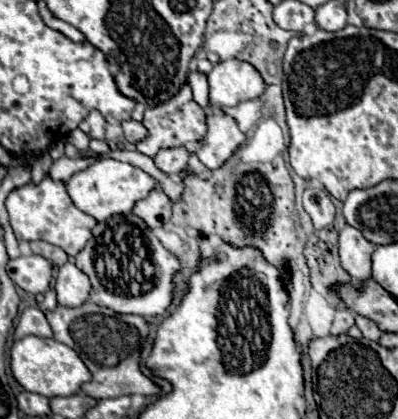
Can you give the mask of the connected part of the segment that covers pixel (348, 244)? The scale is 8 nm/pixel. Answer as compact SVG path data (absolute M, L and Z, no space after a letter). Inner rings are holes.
M345 225L339 233L341 267L351 275L353 285L359 289L371 277L371 253L375 245L369 243L359 229Z

